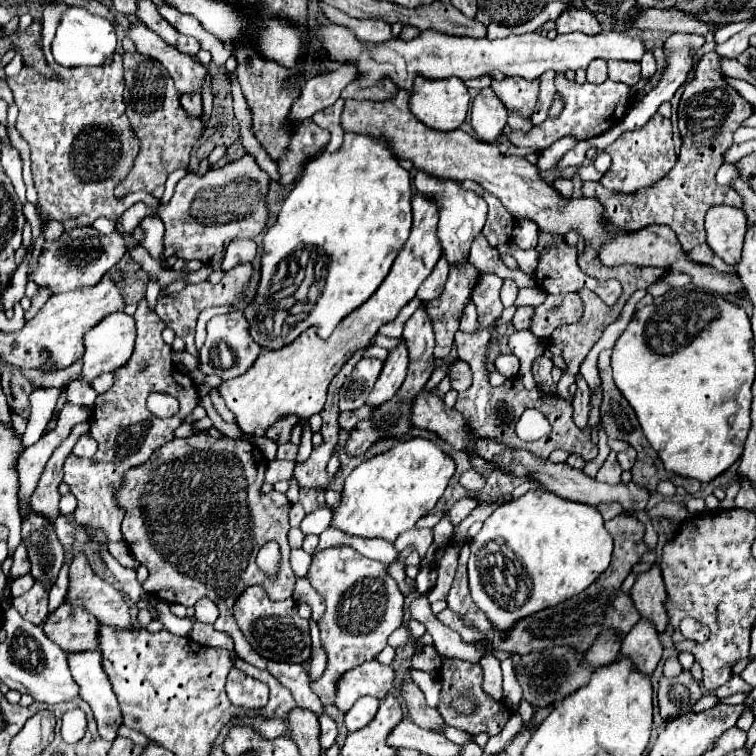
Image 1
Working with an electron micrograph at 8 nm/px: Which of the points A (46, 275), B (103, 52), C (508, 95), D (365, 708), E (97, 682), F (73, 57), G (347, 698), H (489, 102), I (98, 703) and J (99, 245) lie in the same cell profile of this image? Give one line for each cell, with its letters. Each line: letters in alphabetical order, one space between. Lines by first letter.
A J
B F
C
D
E I
G
H

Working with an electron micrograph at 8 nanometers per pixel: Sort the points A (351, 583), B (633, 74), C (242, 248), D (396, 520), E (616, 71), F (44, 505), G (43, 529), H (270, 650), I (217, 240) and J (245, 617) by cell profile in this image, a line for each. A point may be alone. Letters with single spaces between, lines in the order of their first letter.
A
B E
C
D
F
G
H J
I

